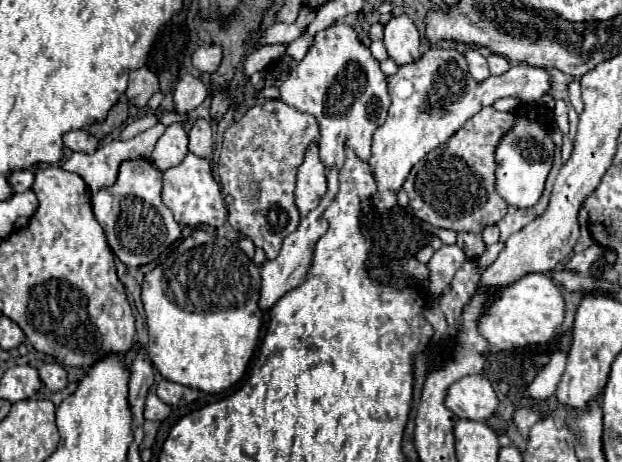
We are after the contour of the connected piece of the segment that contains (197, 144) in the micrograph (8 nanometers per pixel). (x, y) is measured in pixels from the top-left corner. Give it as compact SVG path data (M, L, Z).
M194 119L190 125L190 151L198 157L210 157L212 155L212 125L206 119Z

